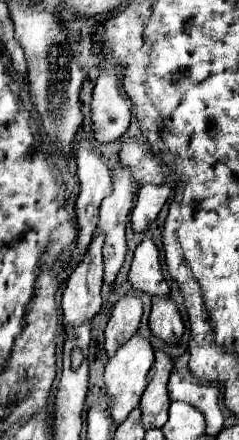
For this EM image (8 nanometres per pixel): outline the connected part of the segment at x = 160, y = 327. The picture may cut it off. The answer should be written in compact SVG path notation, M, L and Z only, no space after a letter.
M169 297L153 299L153 309L149 315L149 329L157 339L169 345L177 345L181 341L185 325L181 321L177 305Z

